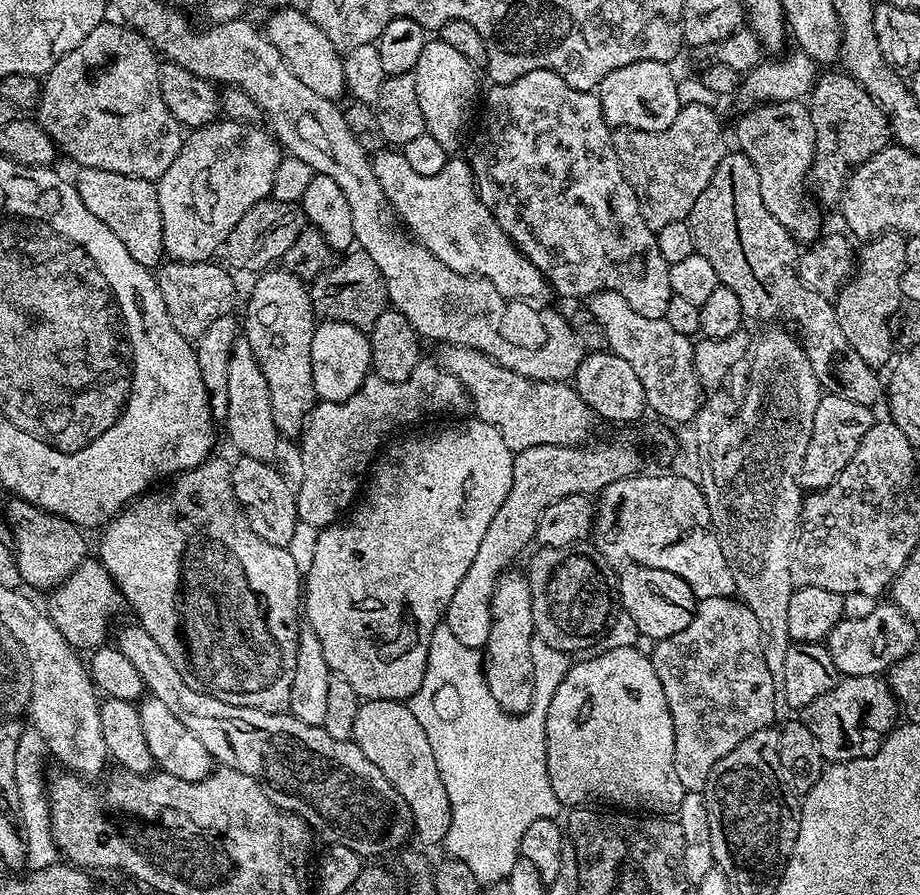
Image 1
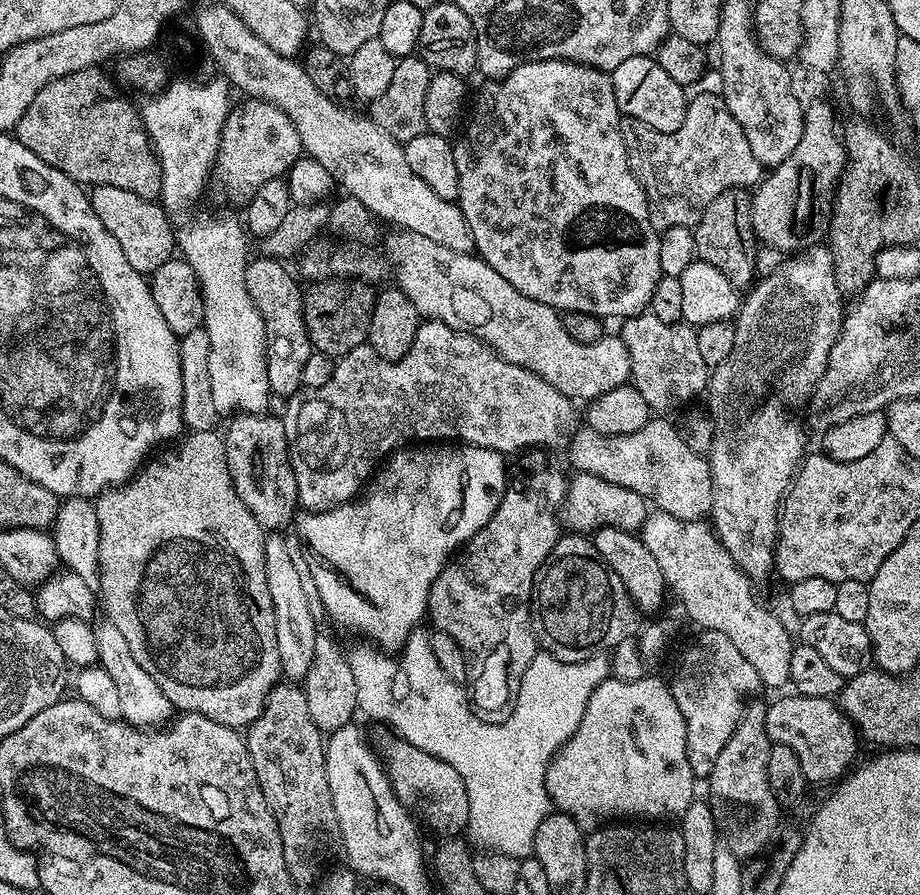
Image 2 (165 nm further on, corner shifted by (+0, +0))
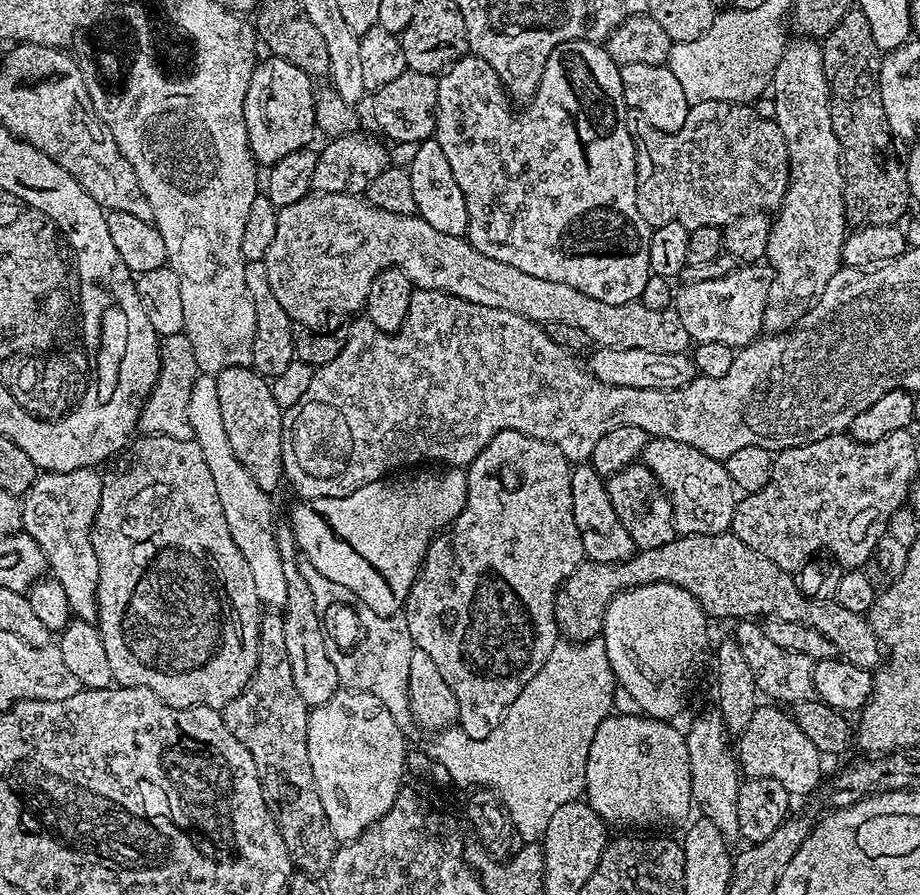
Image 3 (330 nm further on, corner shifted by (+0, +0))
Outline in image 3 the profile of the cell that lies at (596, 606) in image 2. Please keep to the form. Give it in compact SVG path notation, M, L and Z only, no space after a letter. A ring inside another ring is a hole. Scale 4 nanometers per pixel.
M731 531L718 534L694 534L693 536L677 534L670 542L666 542L666 546L641 548L635 556L631 556L622 564L607 564L585 559L584 563L578 565L566 577L564 583L556 589L556 627L559 635L572 642L597 639L604 631L604 619L612 599L619 592L626 592L629 588L647 584L673 584L686 590L686 594L693 596L702 606L704 613L712 618L715 616L740 616L736 618L764 616L765 621L781 620L810 626L818 630L820 634L826 634L837 653L854 666L875 670L882 663L880 639L876 637L874 630L861 613L846 610L846 606L832 600L815 600L802 594L797 577L793 573L782 570L782 566L774 566L774 562L770 562L770 558L762 558L758 550L750 550L750 546L746 546L746 542L742 542L737 536L733 536Z

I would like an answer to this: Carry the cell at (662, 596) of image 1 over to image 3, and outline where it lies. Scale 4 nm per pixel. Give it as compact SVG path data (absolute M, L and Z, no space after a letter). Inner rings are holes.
M580 462L573 467L570 478L570 498L574 498L572 507L574 522L578 526L578 534L582 538L584 555L587 559L607 564L622 564L636 555L638 549L634 538L630 538L626 526L622 526L622 518L618 518L610 502L605 477L599 476L592 469L591 463Z

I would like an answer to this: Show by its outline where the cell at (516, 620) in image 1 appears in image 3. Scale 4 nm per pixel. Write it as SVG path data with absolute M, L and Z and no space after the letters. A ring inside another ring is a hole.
M514 430L499 432L467 465L468 493L464 509L456 515L456 519L433 540L432 545L424 556L424 564L416 575L408 599L404 601L402 615L408 624L410 638L415 647L426 650L434 661L434 666L446 678L446 686L454 690L454 698L458 698L458 714L460 715L458 727L470 738L484 740L504 720L508 708L526 690L526 682L546 666L546 658L554 650L558 642L558 629L556 627L556 589L564 583L578 565L583 564L586 557L582 538L578 534L578 526L574 522L574 498L570 498L570 478L573 465L564 457L562 450L545 440L530 438L526 434L518 434Z

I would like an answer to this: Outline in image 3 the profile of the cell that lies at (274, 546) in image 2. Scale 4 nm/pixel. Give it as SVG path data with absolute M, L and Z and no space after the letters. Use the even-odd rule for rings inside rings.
M200 374L197 375L194 382L194 390L190 390L190 410L188 411L190 418L190 426L192 427L192 439L198 446L202 446L202 458L206 458L206 466L210 470L210 474L214 477L214 482L218 486L218 498L222 501L222 514L226 514L226 526L230 526L230 538L234 538L234 546L238 546L238 550L242 550L242 558L246 558L246 566L250 566L250 575L254 578L254 590L258 590L258 598L261 605L268 610L283 609L286 602L286 574L282 571L282 554L278 550L278 542L276 541L276 526L278 517L272 513L272 499L269 493L262 490L262 486L258 486L258 482L254 482L254 478L250 478L250 474L246 471L246 466L242 466L242 462L238 462L238 458L234 458L234 449L230 447L230 437L226 434L226 426L222 423L222 406L218 402L218 386L216 385L215 375Z

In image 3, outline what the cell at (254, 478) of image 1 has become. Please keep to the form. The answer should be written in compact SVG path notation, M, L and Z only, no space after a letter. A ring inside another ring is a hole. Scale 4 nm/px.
M251 367L227 368L215 373L218 386L218 402L222 406L222 423L226 426L226 434L230 437L230 447L234 449L234 458L246 466L250 478L262 486L262 490L269 494L275 493L275 488L285 483L284 463L282 462L282 422L284 413L278 403L274 402L272 385L259 372Z

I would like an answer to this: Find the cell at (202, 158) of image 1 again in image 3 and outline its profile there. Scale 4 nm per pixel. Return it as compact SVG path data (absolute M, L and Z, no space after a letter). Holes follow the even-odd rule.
M269 55L268 60L261 59L256 65L254 74L250 78L250 90L246 90L244 103L244 117L248 131L248 145L257 165L271 166L278 163L286 154L294 154L294 150L302 150L313 143L312 139L318 136L316 126L316 98L312 92L313 77L307 76L294 62L286 62L282 58Z

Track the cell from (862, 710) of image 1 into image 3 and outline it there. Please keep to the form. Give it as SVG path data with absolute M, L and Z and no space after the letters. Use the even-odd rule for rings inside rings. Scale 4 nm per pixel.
M772 702L761 703L754 710L754 718L750 718L750 726L739 733L738 740L738 764L745 777L774 778L774 782L786 786L792 798L808 796L819 786L822 754L818 746L806 738L791 711Z

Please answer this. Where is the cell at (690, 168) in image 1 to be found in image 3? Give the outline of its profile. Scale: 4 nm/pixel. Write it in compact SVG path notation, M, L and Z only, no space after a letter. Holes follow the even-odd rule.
M729 101L699 102L698 105L689 107L686 122L682 126L682 130L677 132L658 130L654 126L650 126L650 122L646 122L646 118L642 114L629 111L628 129L636 144L636 201L638 202L638 210L642 214L642 218L646 218L646 222L653 228L666 226L666 222L682 222L682 226L686 226L690 230L694 228L720 228L742 214L757 210L776 210L784 202L784 195L788 190L790 179L790 161L786 150L786 138L782 138L782 130L776 125L775 119L760 116L755 107L746 104L731 104Z

